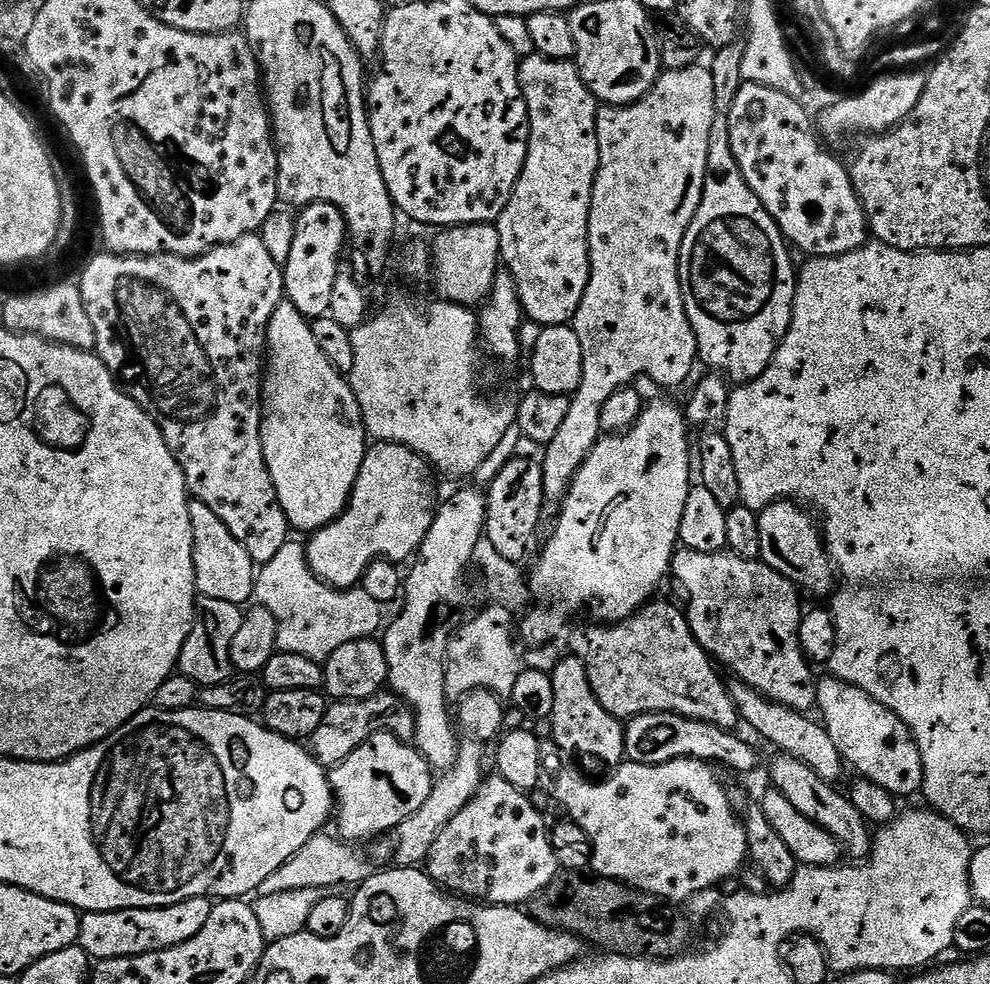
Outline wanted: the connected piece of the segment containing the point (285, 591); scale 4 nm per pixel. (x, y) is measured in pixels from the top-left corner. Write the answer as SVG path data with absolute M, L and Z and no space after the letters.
M289 542L259 569L254 600L259 607L270 610L276 619L276 646L279 651L302 654L311 660L327 661L338 646L346 642L367 640L381 631L382 606L366 594L362 586L341 590L318 579L308 564L303 543Z

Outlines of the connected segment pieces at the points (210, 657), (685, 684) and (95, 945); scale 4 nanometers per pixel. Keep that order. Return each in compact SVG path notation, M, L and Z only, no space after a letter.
M200 596L196 602L196 621L190 630L190 638L186 638L186 646L182 646L178 672L181 676L188 676L196 685L204 688L216 687L233 679L234 669L232 666L232 655L230 646L234 646L234 634L242 627L245 609L239 604L221 602L219 598L206 598Z
M660 599L645 604L637 615L628 620L584 628L573 634L571 651L586 666L586 674L598 702L602 702L604 709L621 722L651 712L673 712L719 728L735 729L735 724L739 725L741 719L736 713L732 695L728 693L728 684L716 673L718 668L713 657L705 652L692 633L687 611L681 605L679 608L668 600Z
M207 896L190 898L165 908L127 908L117 912L85 912L80 918L79 947L93 961L161 952L192 940L206 926L213 901Z

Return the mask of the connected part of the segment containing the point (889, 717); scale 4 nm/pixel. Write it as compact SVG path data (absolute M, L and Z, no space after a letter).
M825 675L817 685L818 716L830 734L845 765L857 768L863 779L882 786L891 796L912 796L924 787L922 754L918 750L912 729L895 711L870 698L858 686Z

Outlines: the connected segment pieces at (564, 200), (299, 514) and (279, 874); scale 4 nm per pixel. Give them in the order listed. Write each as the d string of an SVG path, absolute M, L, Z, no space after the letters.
M539 54L525 56L519 61L520 85L524 91L524 97L528 103L528 157L524 163L522 174L516 183L514 194L502 210L499 220L495 221L496 229L500 235L500 259L503 267L512 275L516 282L516 289L520 294L520 304L524 307L525 317L539 326L551 326L553 324L568 324L576 317L578 306L586 294L586 286L590 278L590 254L588 253L588 219L590 218L590 206L592 205L592 191L596 181L596 172L600 169L600 147L598 146L598 130L596 129L596 113L598 101L586 82L580 76L580 69L572 60L555 60Z
M286 298L268 323L260 437L278 502L295 531L311 534L344 513L364 461L364 415L345 373L322 354L308 317Z
M321 832L306 842L298 854L292 856L262 882L262 885L257 888L257 897L268 897L276 893L288 893L308 888L329 890L334 885L358 886L367 881L376 871L375 865L372 865L362 853L352 849L355 847L344 843L335 835L332 836Z

